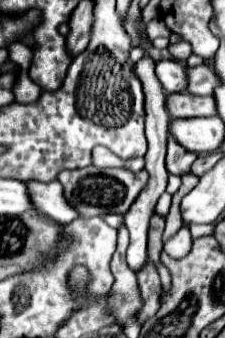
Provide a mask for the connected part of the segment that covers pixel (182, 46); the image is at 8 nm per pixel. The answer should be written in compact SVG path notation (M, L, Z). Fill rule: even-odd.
M185 41L171 43L171 45L167 47L167 51L169 51L171 57L177 59L177 61L187 61L187 57L191 55L191 47L189 47L189 43L185 43Z

